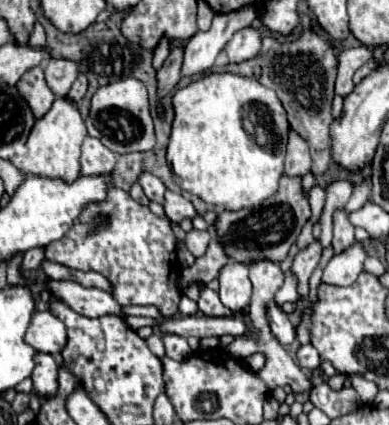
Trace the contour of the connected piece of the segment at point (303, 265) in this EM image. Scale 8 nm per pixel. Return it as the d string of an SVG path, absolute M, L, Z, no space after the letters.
M313 241L307 249L299 251L299 255L295 257L293 265L291 265L291 273L297 277L297 301L295 301L295 311L289 313L289 319L293 323L293 327L297 329L299 323L301 323L301 315L303 311L309 307L309 277L311 273L315 271L319 259L321 259L321 253L323 253L323 247L319 241Z

